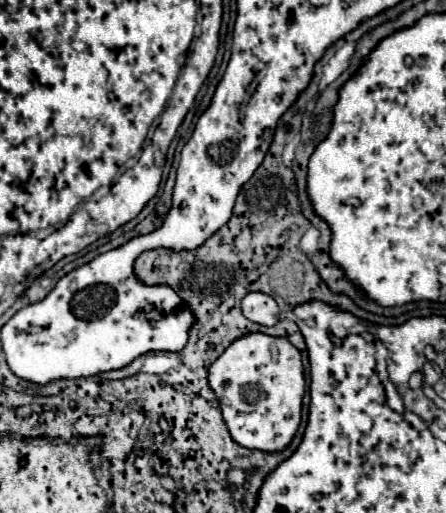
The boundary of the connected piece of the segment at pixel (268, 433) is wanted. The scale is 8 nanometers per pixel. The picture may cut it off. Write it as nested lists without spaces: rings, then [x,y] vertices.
[[[263,333],[237,339],[211,365],[209,385],[221,403],[223,419],[235,443],[275,453],[293,441],[301,423],[305,373],[301,353],[287,339]]]

